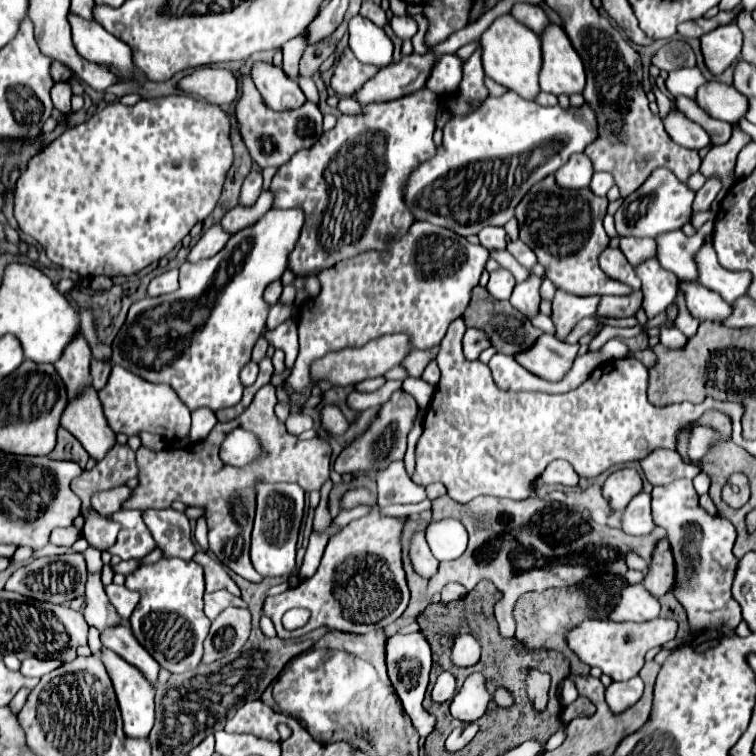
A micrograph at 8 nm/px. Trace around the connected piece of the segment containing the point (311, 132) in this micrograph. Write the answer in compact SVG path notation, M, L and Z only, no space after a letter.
M233 71L233 75L237 77L241 89L241 97L235 101L235 117L241 127L241 137L249 149L249 155L259 167L281 167L297 151L309 149L321 137L323 115L315 103L305 101L301 107L291 111L273 111L265 107L265 101L249 75L241 75L237 71Z

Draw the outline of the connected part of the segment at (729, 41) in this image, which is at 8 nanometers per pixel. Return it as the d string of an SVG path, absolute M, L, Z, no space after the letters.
M735 23L717 27L701 37L701 53L707 69L713 75L721 75L739 57L743 43L741 29Z

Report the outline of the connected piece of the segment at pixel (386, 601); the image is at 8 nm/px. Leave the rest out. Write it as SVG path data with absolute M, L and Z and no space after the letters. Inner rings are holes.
M373 507L373 511L357 521L351 521L341 533L337 533L335 537L329 539L329 545L323 553L321 565L317 569L317 573L309 579L303 579L295 589L287 589L285 593L279 593L275 597L267 597L265 605L263 605L263 613L273 621L277 635L281 637L301 637L317 627L329 627L329 629L337 629L337 631L345 631L345 633L353 633L353 635L363 635L369 633L373 629L377 629L381 623L371 623L371 619L399 619L401 613L405 611L407 603L409 603L409 589L407 589L407 581L405 581L405 573L401 567L401 547L399 547L399 533L403 527L403 519L393 519L393 517L385 517L379 513L379 507ZM293 607L305 607L311 611L309 621L295 631L287 631L281 625L281 617L285 611L293 609Z

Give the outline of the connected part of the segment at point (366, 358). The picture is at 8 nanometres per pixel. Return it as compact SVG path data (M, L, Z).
M385 335L381 339L375 339L363 347L345 347L345 349L339 349L339 351L331 351L327 355L323 355L321 359L315 359L311 365L309 365L309 375L311 375L311 381L319 383L319 381L329 381L331 385L355 385L363 379L369 379L369 377L379 377L383 373L387 373L389 369L397 367L403 357L411 351L409 347L409 341L407 341L407 335Z

